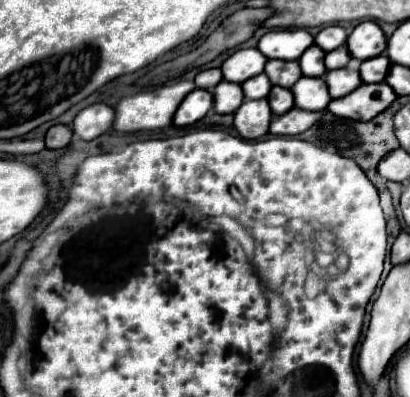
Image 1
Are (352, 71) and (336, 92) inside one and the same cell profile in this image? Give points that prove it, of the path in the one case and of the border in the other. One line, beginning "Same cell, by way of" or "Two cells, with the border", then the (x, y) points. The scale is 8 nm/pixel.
Same cell, by way of (344, 80)

